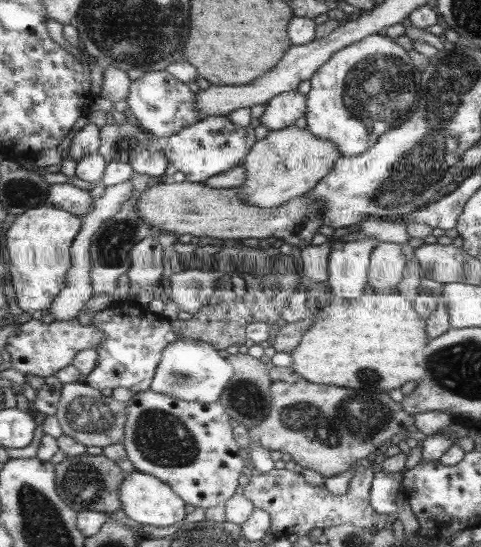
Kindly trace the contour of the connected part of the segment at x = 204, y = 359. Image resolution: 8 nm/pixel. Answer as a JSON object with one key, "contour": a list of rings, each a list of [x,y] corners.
{"contour":[[[179,338],[162,350],[162,358],[155,370],[150,389],[187,402],[215,402],[233,374],[234,368],[226,358],[219,356],[218,350],[213,346],[206,342]]]}

